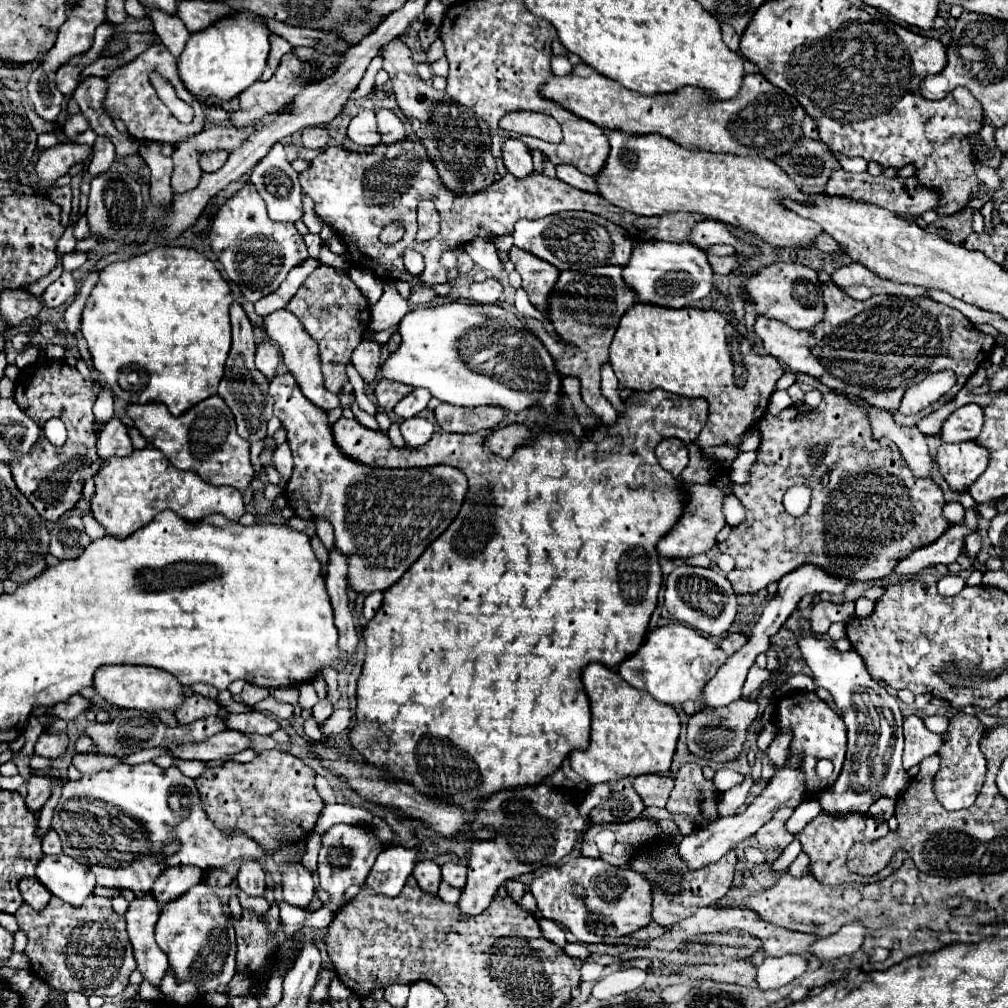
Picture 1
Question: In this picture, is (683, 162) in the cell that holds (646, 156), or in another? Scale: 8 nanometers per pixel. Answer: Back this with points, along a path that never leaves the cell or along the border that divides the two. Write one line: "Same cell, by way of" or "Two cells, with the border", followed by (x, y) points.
Same cell, by way of (665, 156)

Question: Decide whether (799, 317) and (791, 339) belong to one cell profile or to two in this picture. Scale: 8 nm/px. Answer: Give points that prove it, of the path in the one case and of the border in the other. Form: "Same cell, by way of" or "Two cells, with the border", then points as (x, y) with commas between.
Two cells, with the border (758, 317), (767, 317), (784, 322), (795, 330), (814, 330), (823, 322), (826, 312), (822, 284)

